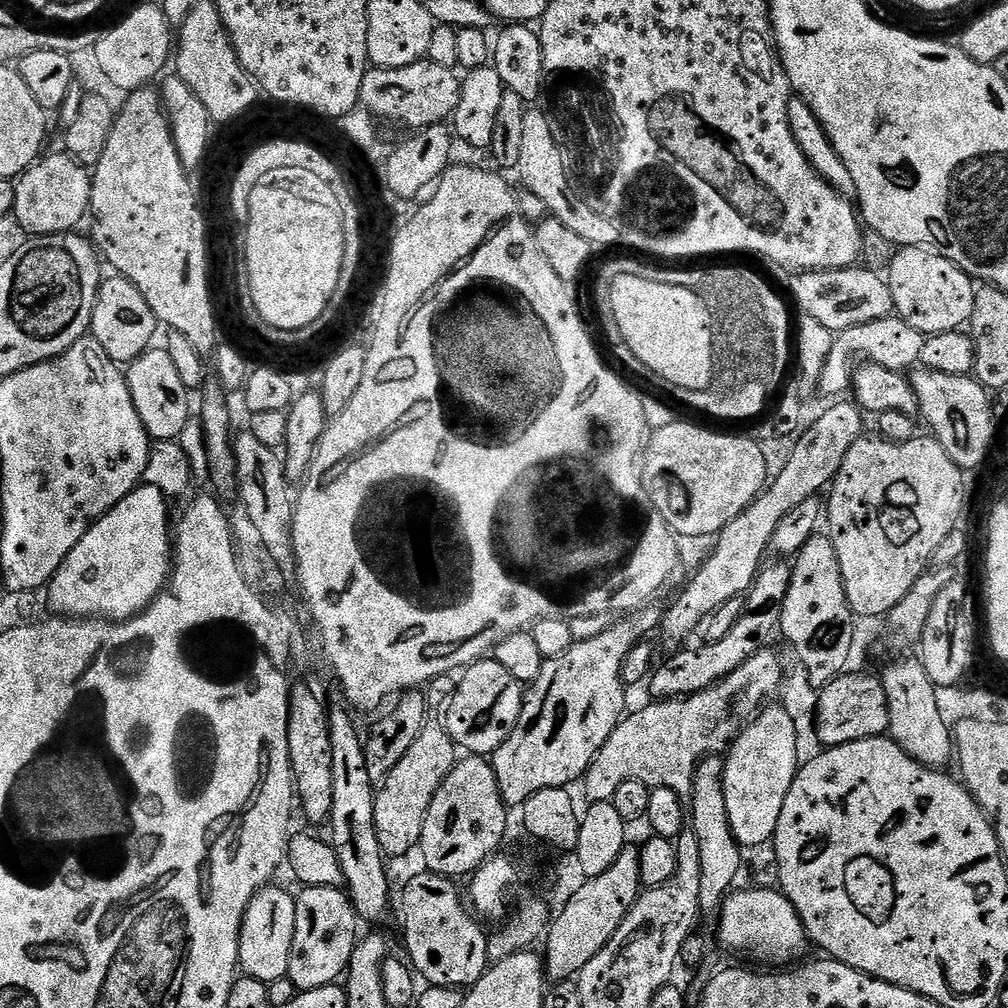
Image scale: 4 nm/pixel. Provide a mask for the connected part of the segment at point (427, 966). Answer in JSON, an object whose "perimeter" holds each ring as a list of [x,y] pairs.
{"perimeter":[[[427,870],[410,877],[400,896],[400,924],[404,927],[407,959],[425,985],[467,990],[478,983],[490,967],[489,933],[484,932],[485,925],[470,911],[461,889],[459,892],[452,884],[455,883],[449,877]]]}

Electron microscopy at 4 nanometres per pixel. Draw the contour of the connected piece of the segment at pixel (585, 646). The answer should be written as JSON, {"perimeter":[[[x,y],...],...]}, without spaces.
{"perimeter":[[[645,606],[627,618],[617,619],[596,638],[574,642],[570,650],[566,650],[566,654],[553,660],[545,660],[536,681],[527,685],[524,705],[518,714],[518,726],[514,726],[510,738],[506,738],[506,742],[502,742],[502,746],[498,746],[498,750],[490,757],[492,769],[498,778],[498,790],[505,805],[524,804],[526,798],[530,798],[530,794],[538,794],[538,790],[568,788],[575,780],[577,783],[592,765],[598,750],[606,746],[606,738],[614,734],[626,712],[626,685],[620,678],[622,662],[626,662],[626,654],[630,654],[630,650],[643,641],[640,639],[647,632],[655,633],[662,623],[661,609],[652,607],[656,606]]]}

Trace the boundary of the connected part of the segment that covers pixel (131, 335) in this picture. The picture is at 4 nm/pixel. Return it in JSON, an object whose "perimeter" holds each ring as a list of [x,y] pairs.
{"perimeter":[[[110,276],[101,283],[99,296],[95,302],[90,334],[116,364],[127,366],[137,360],[153,345],[156,330],[160,323],[138,290],[130,281],[121,276]]]}

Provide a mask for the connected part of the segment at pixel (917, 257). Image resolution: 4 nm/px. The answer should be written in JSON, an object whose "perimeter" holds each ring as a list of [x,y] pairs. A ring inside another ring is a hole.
{"perimeter":[[[906,247],[893,251],[892,261],[886,265],[886,279],[895,315],[925,337],[963,329],[972,319],[976,297],[972,277],[937,252]]]}

